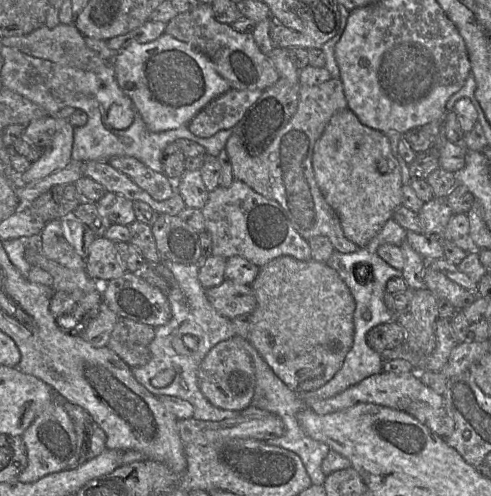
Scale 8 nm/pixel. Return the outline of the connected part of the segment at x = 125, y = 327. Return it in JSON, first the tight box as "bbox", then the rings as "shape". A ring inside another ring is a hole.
{"bbox":[107,317,154,368],"shape":[[[119,317],[107,346],[130,368],[143,366],[151,359],[150,344],[154,337],[154,327]]]}

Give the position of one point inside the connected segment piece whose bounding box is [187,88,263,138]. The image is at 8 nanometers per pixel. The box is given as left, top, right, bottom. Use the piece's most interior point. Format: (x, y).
(224, 112)

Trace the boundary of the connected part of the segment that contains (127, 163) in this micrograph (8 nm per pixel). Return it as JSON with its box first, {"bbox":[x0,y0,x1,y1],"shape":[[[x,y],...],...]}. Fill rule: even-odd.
{"bbox":[108,157,174,201],"shape":[[[113,157],[108,163],[127,175],[156,201],[165,201],[174,193],[174,181],[170,180],[163,172],[153,171],[134,157]]]}

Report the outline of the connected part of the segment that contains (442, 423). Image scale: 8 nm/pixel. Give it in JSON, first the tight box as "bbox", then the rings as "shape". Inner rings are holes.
{"bbox":[306,371,455,437],"shape":[[[382,371],[365,378],[333,397],[306,405],[317,414],[325,415],[347,409],[359,403],[371,403],[404,411],[441,437],[450,436],[455,428],[455,422],[446,409],[442,395],[423,384],[416,371],[404,374]]]}

